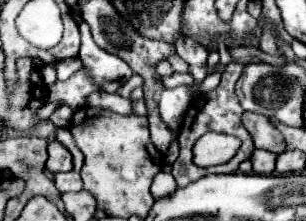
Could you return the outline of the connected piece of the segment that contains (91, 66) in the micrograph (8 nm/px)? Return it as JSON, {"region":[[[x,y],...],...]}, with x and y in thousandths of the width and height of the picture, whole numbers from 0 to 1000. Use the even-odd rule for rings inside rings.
{"region":[[[278,95],[258,113],[258,140],[265,140],[258,267],[291,312],[297,348],[337,412],[376,421],[408,367],[422,367],[435,348],[435,312],[402,267],[324,222],[310,204],[291,113]]]}

